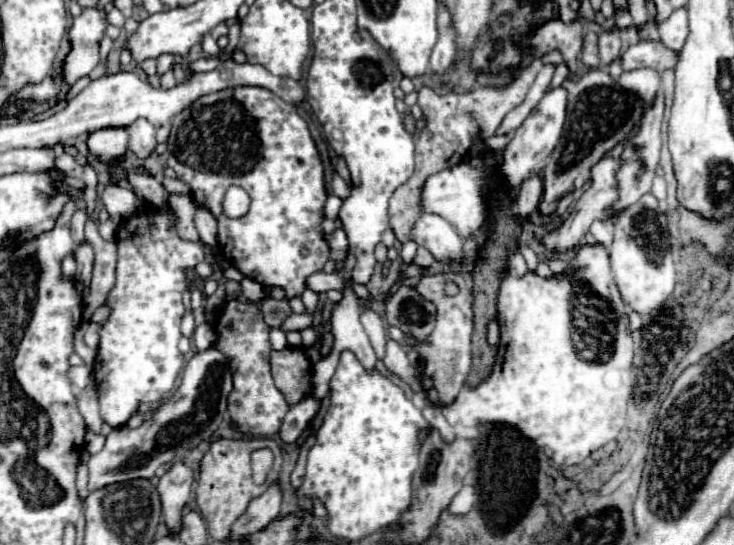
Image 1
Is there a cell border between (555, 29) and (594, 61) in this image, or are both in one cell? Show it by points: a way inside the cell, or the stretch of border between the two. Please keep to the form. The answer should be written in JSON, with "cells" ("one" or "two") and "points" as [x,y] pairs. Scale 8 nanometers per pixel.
{"cells":"two","points":[[580,66],[579,55],[581,54],[583,37],[585,36],[586,30]]}

